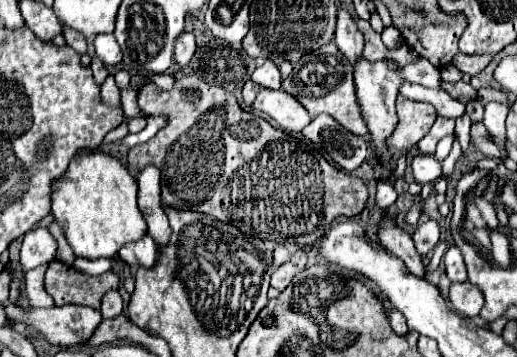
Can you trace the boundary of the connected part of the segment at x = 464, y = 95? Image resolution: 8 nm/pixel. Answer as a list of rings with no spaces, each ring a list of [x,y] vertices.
[[[442,82],[442,88],[446,90],[446,92],[450,92],[456,100],[460,100],[460,102],[470,102],[470,100],[474,100],[476,98],[476,92],[474,92],[474,88],[470,86],[470,84],[466,84],[466,82],[454,82],[454,84],[450,84],[450,82]]]

